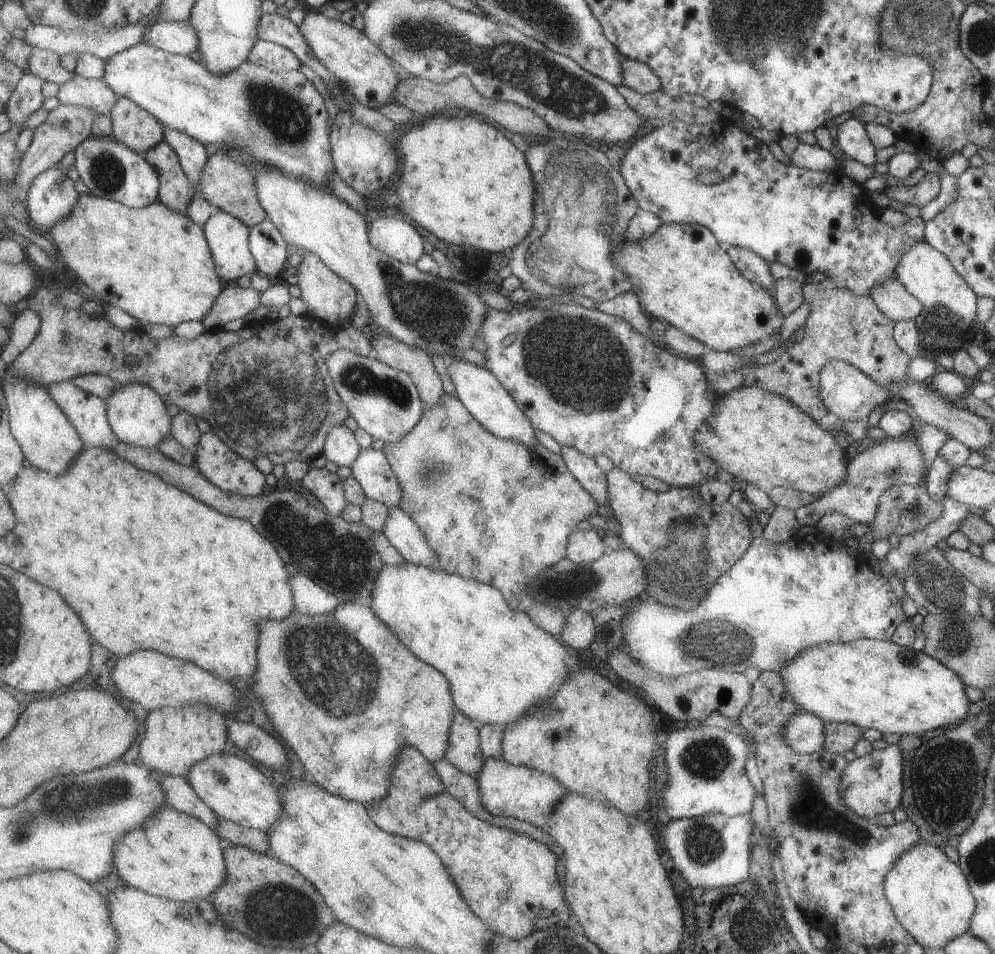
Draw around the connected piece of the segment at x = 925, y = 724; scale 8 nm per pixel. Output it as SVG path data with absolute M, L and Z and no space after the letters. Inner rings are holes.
M858 639L847 643L823 644L798 653L778 673L794 704L825 723L852 723L861 729L873 728L881 735L932 734L967 716L969 698L959 676L922 651L901 647L890 641Z

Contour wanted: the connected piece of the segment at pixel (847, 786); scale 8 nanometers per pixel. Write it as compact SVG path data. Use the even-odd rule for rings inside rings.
M897 743L883 750L872 750L869 755L848 762L840 779L840 792L845 806L860 818L872 820L879 814L892 812L901 803L903 787L903 754Z

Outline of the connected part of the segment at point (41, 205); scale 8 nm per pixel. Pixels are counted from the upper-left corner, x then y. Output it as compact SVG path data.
M54 167L43 172L28 198L31 223L43 231L53 229L70 216L79 198L75 182L63 170Z

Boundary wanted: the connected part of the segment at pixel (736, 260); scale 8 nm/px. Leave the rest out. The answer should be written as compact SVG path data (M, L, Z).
M722 244L722 250L729 256L737 271L750 282L759 284L772 296L774 279L771 277L768 263L761 256L747 248Z

